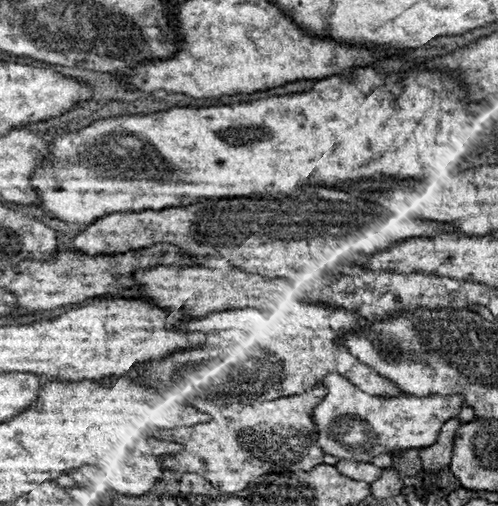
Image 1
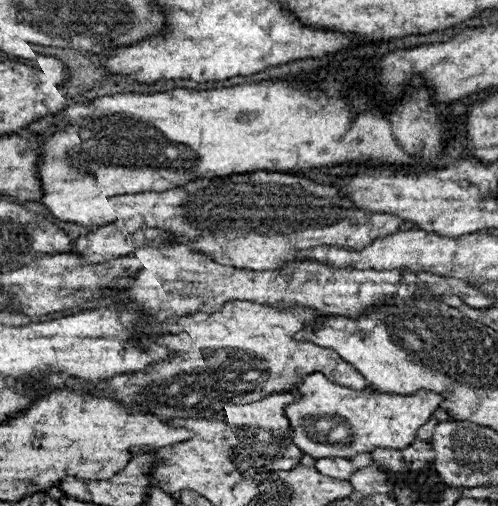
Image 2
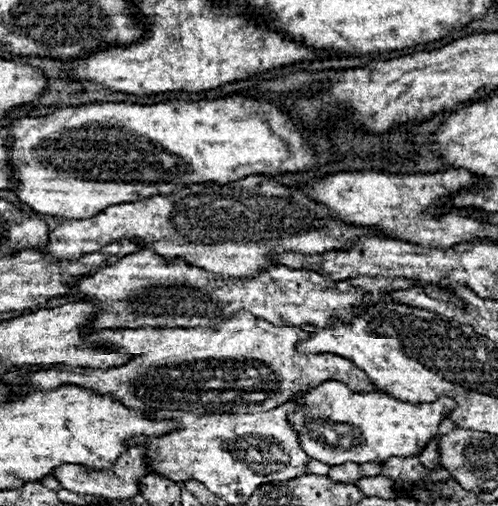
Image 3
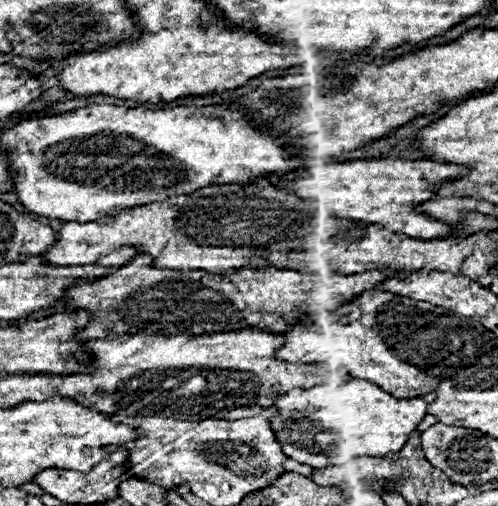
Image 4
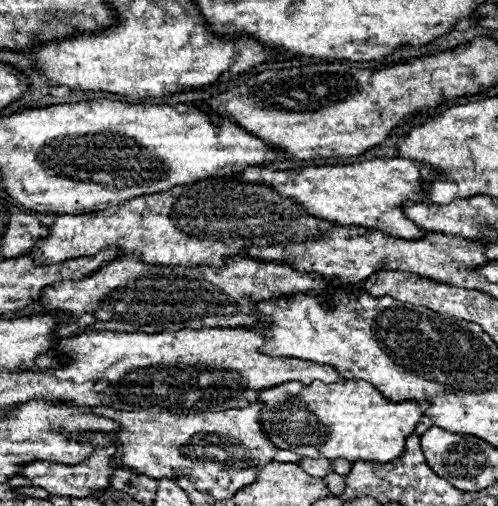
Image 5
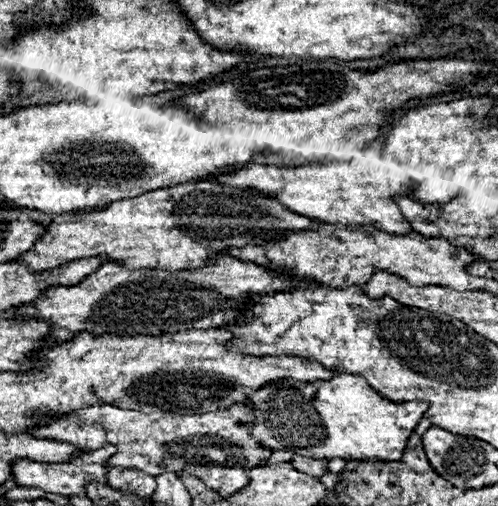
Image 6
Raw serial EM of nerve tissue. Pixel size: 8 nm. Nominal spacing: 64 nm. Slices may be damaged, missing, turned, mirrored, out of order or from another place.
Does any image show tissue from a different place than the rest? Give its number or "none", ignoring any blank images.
none

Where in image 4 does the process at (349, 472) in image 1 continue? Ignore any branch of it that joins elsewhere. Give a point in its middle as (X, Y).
(331, 477)

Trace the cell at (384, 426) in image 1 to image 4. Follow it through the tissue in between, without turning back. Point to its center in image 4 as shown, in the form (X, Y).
(322, 427)

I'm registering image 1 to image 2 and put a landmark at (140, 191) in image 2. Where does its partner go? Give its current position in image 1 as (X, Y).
(138, 209)

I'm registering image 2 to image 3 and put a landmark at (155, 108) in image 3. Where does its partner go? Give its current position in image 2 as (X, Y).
(160, 98)

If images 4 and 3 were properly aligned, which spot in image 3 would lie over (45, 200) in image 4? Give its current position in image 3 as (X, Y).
(33, 196)

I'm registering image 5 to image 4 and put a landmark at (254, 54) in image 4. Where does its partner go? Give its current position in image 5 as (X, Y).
(253, 49)

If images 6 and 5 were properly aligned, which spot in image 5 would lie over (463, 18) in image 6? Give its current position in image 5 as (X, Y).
(467, 19)

